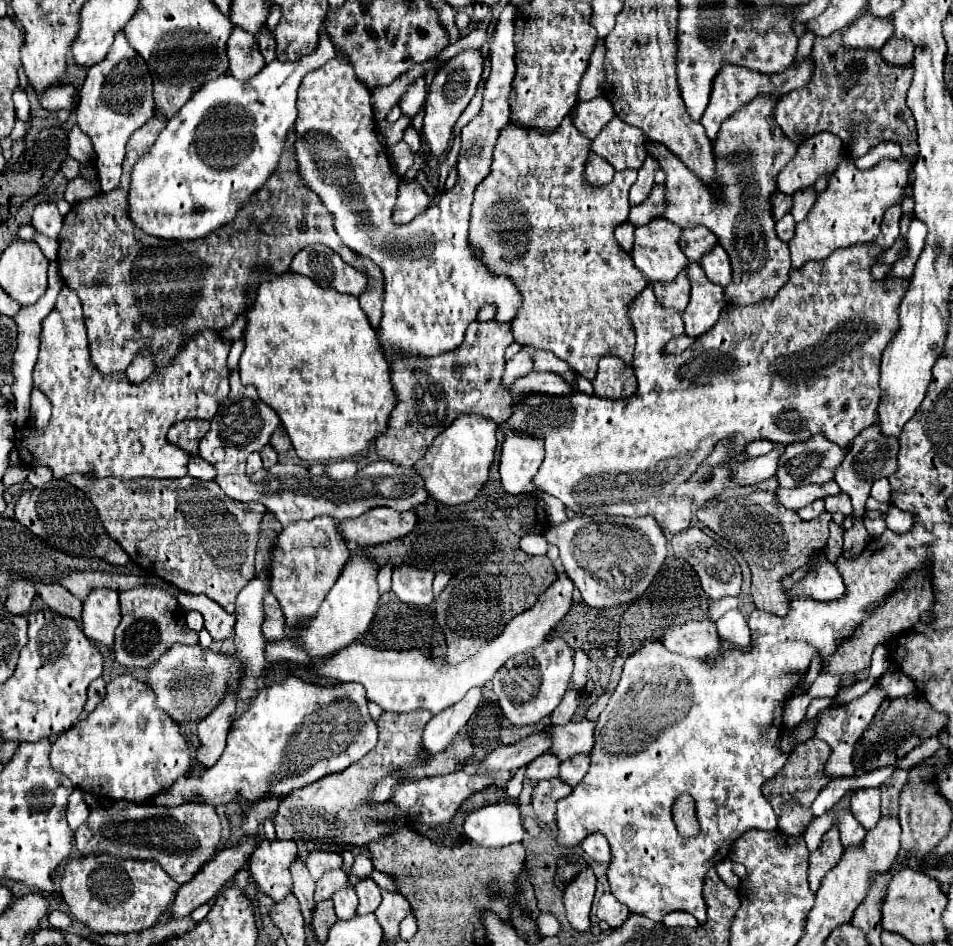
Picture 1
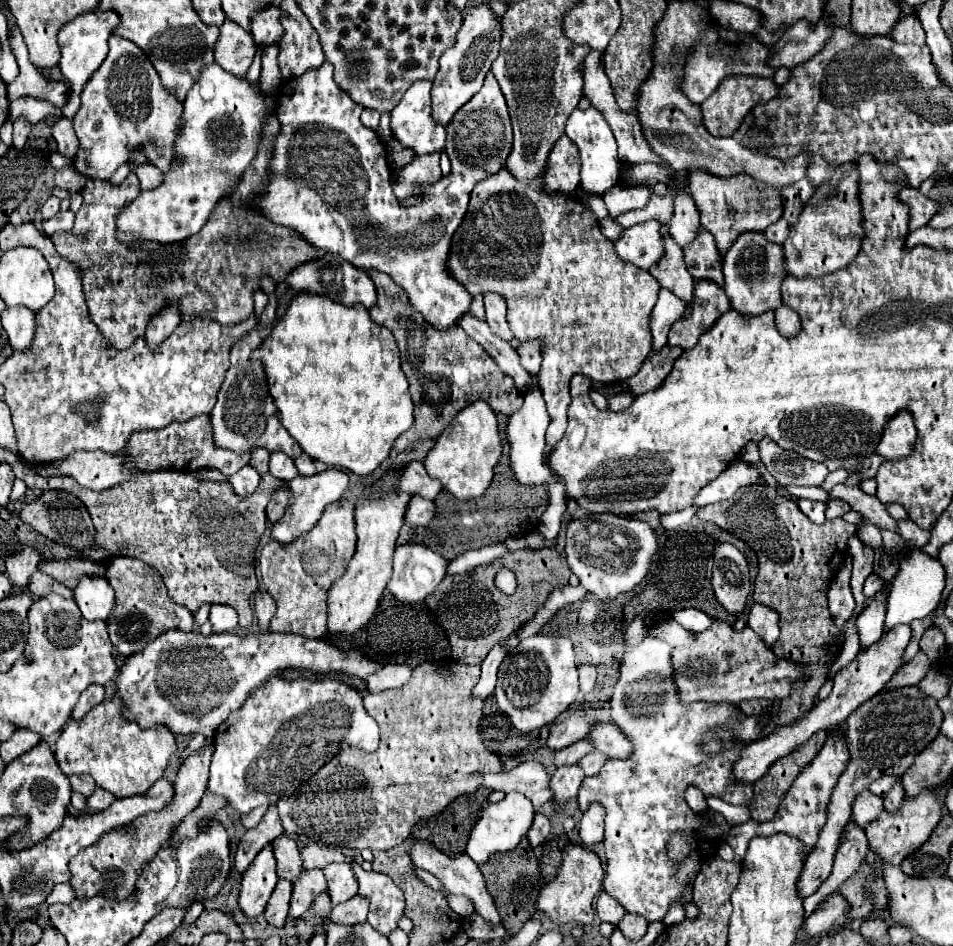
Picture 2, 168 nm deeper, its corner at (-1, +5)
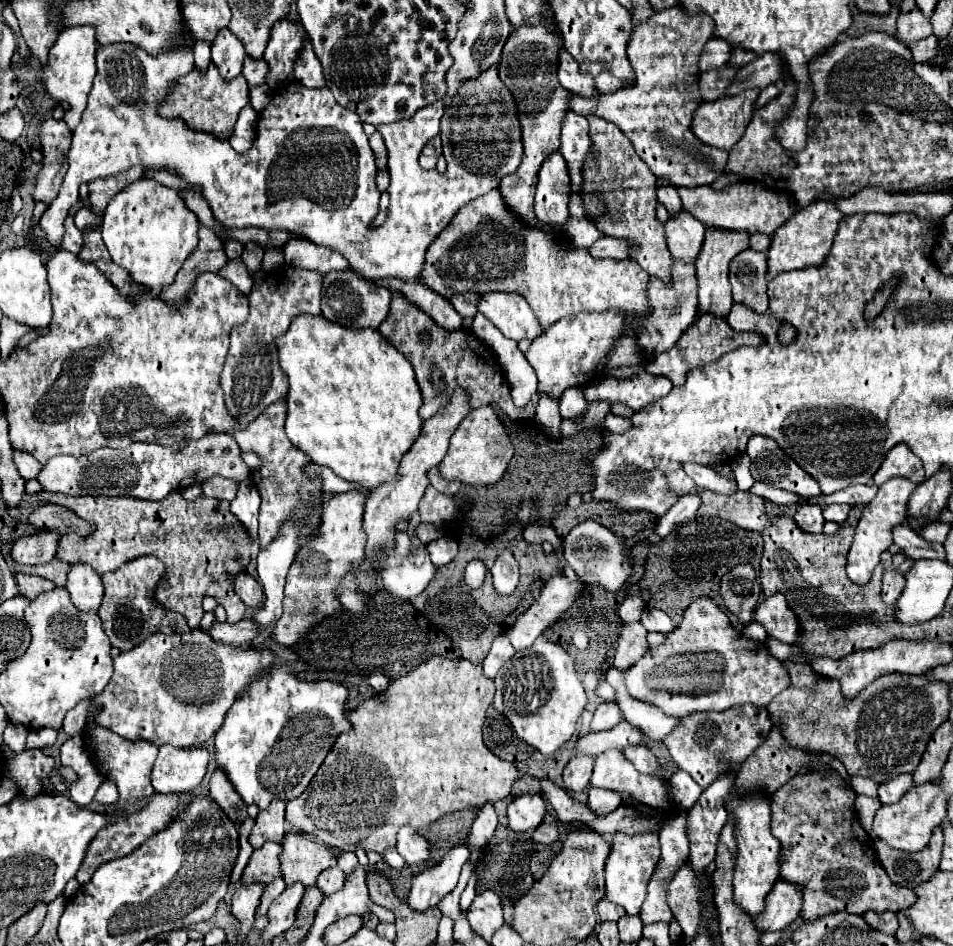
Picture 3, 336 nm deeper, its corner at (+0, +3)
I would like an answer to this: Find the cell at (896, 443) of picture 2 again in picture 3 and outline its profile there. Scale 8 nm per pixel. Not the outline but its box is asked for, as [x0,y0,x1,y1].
[874,444,926,486]

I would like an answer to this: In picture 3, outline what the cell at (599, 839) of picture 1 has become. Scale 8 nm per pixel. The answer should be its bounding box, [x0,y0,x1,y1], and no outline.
[588,788,622,814]

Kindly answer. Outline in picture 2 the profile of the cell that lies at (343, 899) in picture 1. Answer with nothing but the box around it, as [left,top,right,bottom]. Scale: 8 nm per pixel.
[325,862,357,904]

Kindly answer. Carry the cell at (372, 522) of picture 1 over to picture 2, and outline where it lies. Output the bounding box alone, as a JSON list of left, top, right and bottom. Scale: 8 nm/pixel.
[405,496,435,526]

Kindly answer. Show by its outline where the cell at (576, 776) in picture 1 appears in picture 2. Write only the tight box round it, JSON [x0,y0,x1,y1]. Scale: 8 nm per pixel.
[577,752,607,776]

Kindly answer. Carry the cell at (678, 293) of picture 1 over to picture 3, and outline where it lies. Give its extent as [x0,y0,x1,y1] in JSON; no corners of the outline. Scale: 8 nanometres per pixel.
[580,116,672,282]

